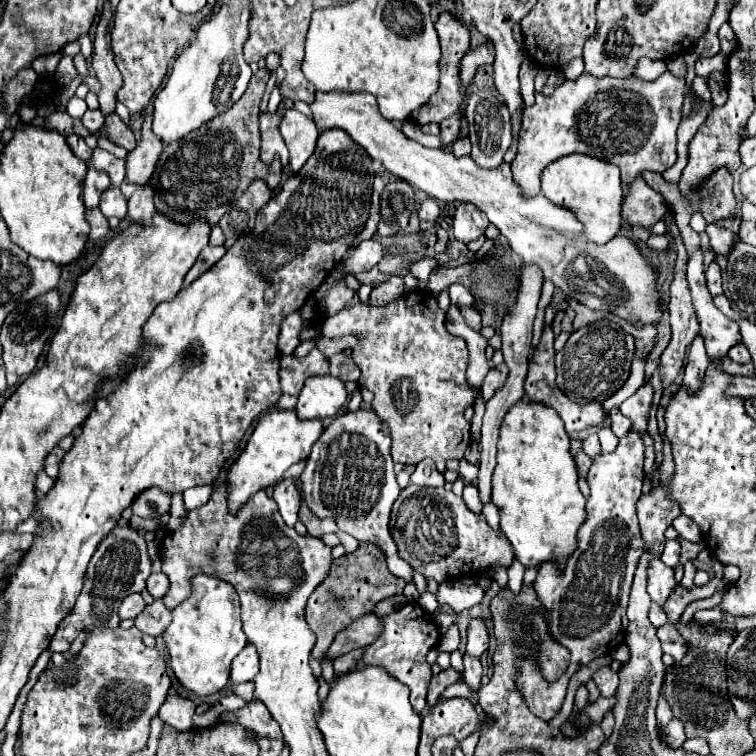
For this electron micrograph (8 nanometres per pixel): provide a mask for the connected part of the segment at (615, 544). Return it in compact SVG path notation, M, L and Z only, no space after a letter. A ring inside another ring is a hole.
M645 384L619 406L621 414L633 420L633 430L619 440L619 446L613 454L593 456L587 474L587 484L591 488L587 500L589 518L581 526L577 552L569 556L567 568L565 572L561 572L561 576L557 576L557 568L553 568L553 564L541 564L533 582L535 594L539 596L547 616L549 636L561 646L565 646L571 654L565 674L555 682L543 678L533 654L517 660L515 686L523 694L527 708L545 722L559 712L569 678L591 660L613 652L625 640L627 600L639 558L649 550L653 554L659 554L663 550L663 544L645 544L635 514L635 504L641 496L643 486L645 446L641 434L647 428L647 412L651 406L651 398L653 390L649 384Z

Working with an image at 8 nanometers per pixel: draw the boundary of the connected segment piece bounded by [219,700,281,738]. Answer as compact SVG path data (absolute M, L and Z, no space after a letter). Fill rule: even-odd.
M253 700L235 712L223 712L219 718L221 718L221 722L233 720L233 722L249 728L249 730L255 730L259 736L281 738L281 730L277 728L277 722L273 720L273 716L265 708L265 704L259 700Z

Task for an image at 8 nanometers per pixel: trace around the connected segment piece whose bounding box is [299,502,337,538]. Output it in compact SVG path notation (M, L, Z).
M301 502L301 510L299 510L299 520L307 526L307 532L309 536L317 536L317 538L323 538L325 534L329 532L337 532L337 526L335 522L325 522L325 520L317 520L309 508L305 508L305 502Z

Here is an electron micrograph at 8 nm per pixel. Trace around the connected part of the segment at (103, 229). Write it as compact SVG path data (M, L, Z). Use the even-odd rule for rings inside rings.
M87 208L87 220L91 224L91 240L99 240L109 234L109 222L99 208Z

